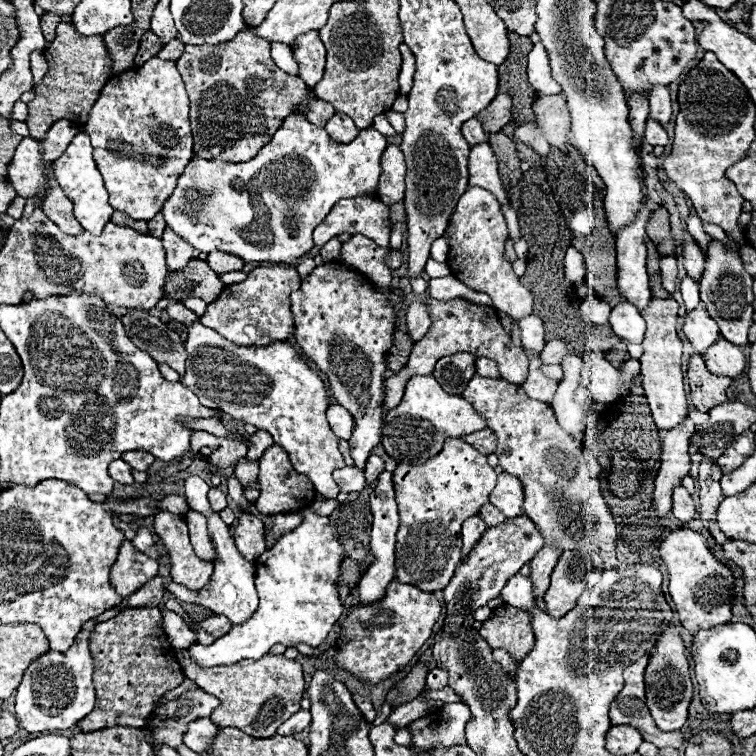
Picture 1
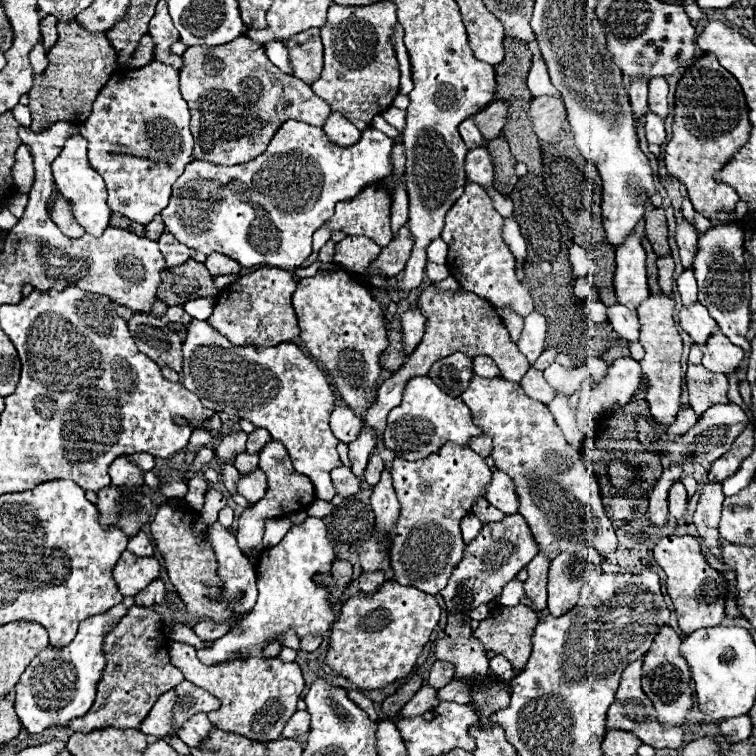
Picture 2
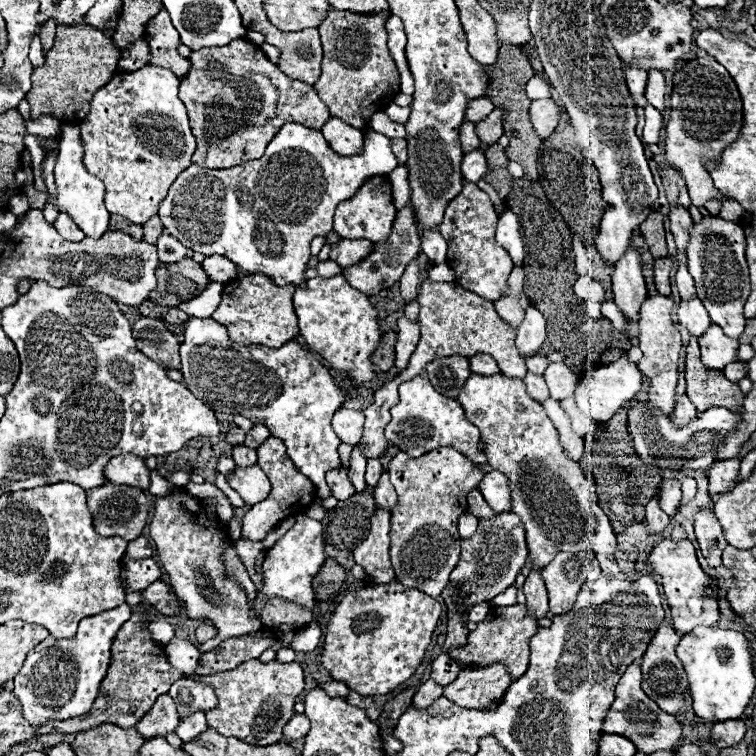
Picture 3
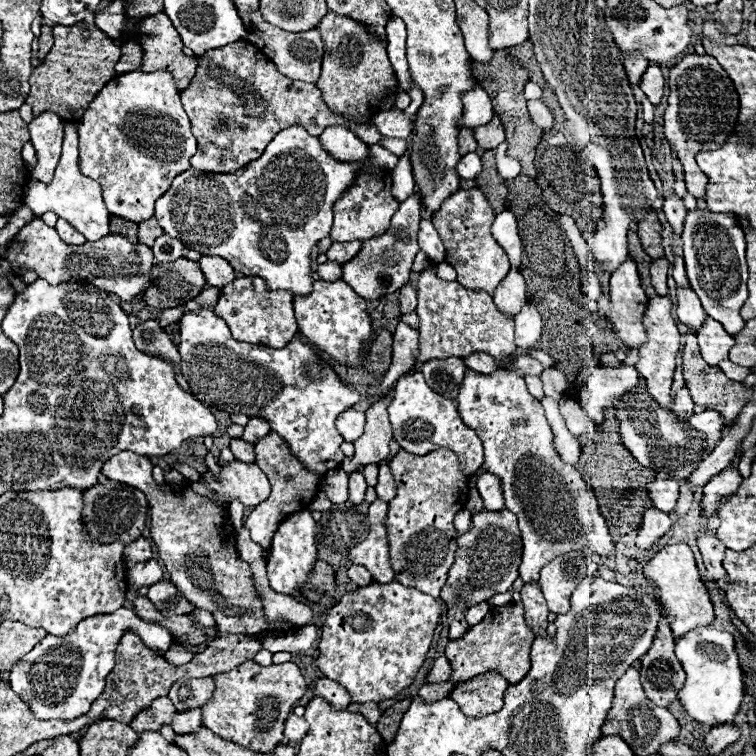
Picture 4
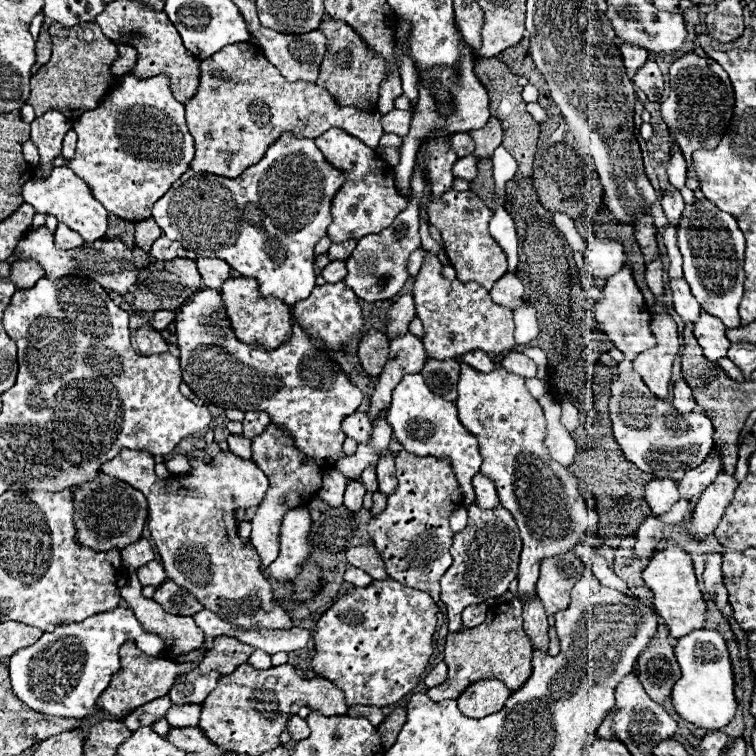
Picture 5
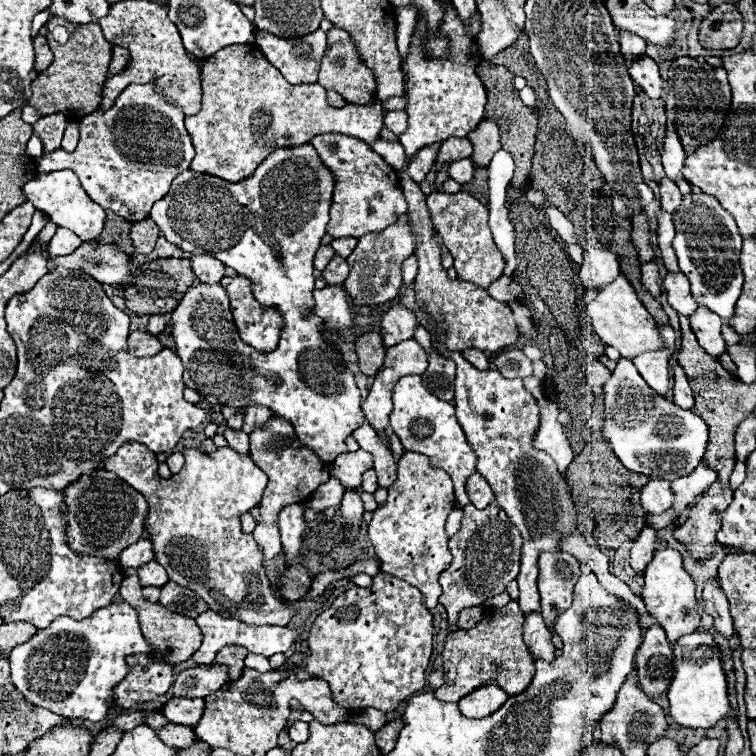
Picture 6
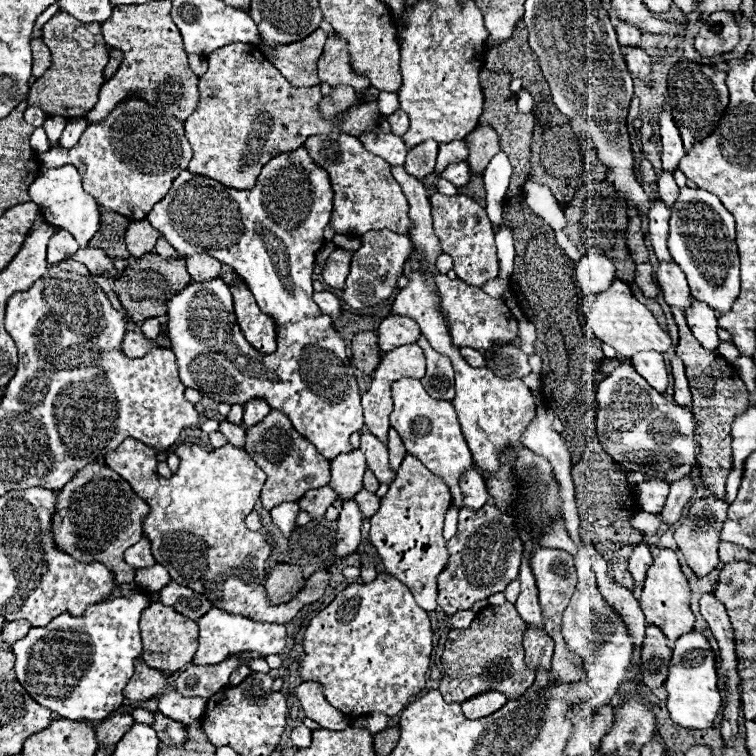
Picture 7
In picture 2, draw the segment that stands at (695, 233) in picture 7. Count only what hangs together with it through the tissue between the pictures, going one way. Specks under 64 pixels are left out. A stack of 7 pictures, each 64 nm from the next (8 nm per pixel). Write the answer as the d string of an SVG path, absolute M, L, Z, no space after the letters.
M716 224L712 230L702 232L698 236L698 254L694 262L694 276L698 280L698 302L704 304L710 312L710 316L718 322L720 330L724 336L730 338L732 344L744 346L746 342L746 332L750 326L750 272L744 266L744 234L738 224Z

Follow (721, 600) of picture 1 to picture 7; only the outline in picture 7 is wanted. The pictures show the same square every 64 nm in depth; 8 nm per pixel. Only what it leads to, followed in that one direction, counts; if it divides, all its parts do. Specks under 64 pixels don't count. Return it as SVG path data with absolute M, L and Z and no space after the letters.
M662 548L654 556L654 564L646 572L644 588L640 594L640 606L644 608L646 620L650 624L656 624L666 638L678 640L682 634L688 634L694 630L694 614L690 610L690 584L686 574L680 570L680 562L676 558L674 550Z

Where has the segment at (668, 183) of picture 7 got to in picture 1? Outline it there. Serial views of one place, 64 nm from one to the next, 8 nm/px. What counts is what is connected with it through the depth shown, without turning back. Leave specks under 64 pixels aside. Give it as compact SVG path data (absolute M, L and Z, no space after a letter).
M684 232L682 242L684 242L684 268L686 268L686 272L688 272L688 276L692 280L700 282L702 280L702 272L704 272L704 254L694 244L694 238L688 236L688 232Z

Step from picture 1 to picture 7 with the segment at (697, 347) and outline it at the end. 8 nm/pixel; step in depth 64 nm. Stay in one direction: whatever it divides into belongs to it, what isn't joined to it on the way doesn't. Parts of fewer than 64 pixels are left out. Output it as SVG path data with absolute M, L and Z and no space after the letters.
M660 262L658 270L656 270L656 276L658 276L660 290L664 294L664 300L670 306L680 308L680 310L690 308L690 304L692 304L694 298L690 296L690 288L688 288L686 276L678 268L676 262Z

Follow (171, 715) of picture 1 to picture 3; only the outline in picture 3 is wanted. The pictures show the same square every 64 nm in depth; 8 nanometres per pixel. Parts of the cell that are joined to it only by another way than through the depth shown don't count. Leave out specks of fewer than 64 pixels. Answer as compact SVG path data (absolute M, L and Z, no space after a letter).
M182 678L182 680L174 682L168 694L174 698L180 718L186 718L198 710L206 712L206 710L218 706L218 700L216 700L216 694L212 692L212 688L206 684L194 682L190 678Z

